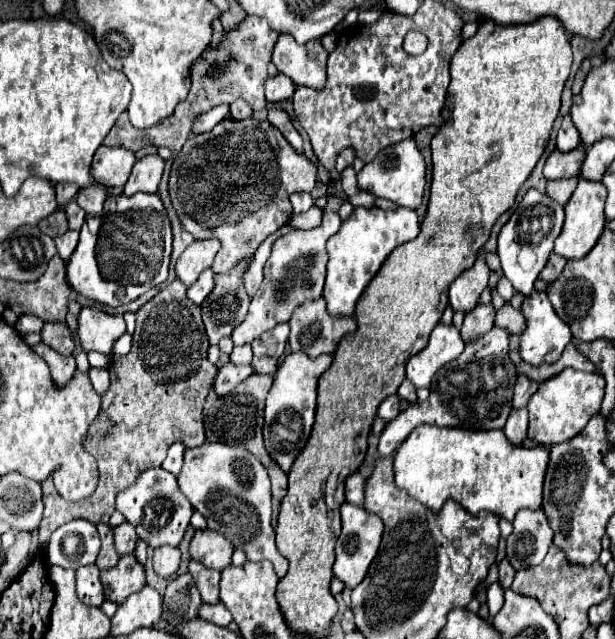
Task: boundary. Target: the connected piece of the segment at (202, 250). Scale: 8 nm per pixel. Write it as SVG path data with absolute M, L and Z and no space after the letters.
M199 239L193 241L179 257L175 271L177 277L185 283L185 285L193 285L197 281L197 277L201 275L203 269L213 265L213 259L219 251L219 241L217 239Z

